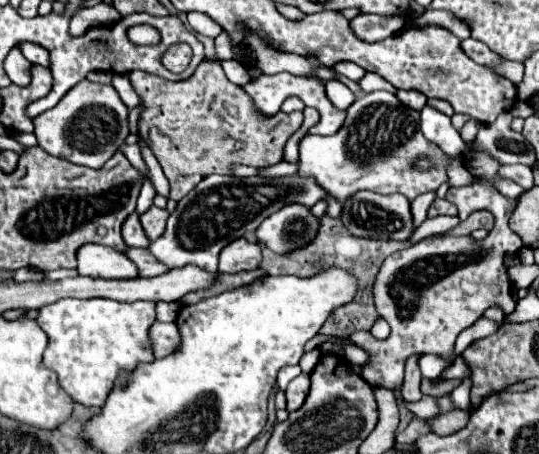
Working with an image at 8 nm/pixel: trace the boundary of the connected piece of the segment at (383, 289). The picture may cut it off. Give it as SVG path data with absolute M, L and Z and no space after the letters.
M479 181L465 187L449 187L445 199L457 205L459 219L467 219L473 211L479 209L491 211L495 215L495 227L483 241L437 237L433 251L429 237L425 237L383 261L373 285L373 299L375 305L379 305L381 315L391 325L391 335L385 341L377 341L371 331L355 331L349 337L369 355L369 361L361 367L361 375L371 385L381 385L397 391L403 381L403 361L407 357L433 353L449 361L457 335L473 325L487 307L499 305L505 313L515 309L511 299L511 281L507 267L503 265L505 253L517 253L523 247L519 235L513 233L507 225L515 209L515 199L507 199L497 189L489 189Z

